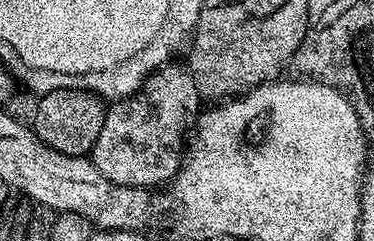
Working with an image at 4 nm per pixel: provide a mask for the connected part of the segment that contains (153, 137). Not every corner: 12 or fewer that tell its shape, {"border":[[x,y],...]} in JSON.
{"border":[[164,65],[107,106],[90,159],[114,183],[180,170],[202,98]]}

